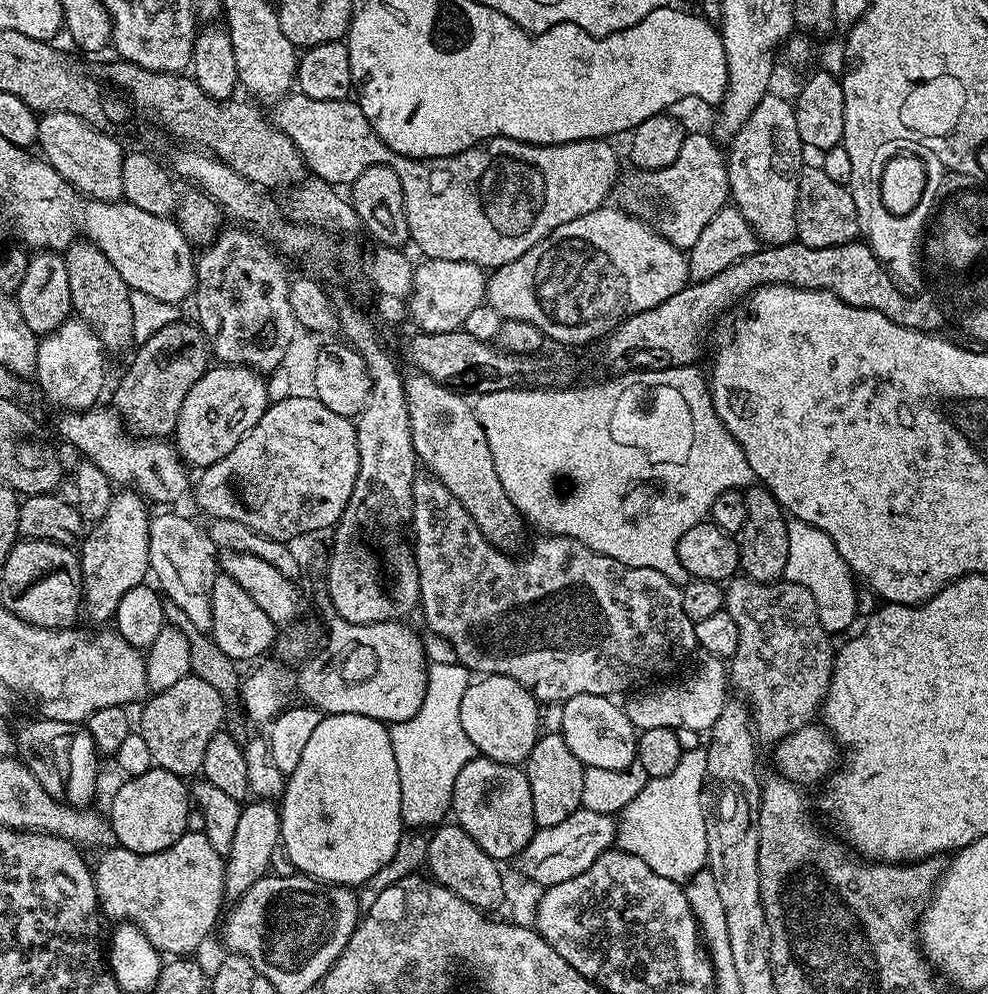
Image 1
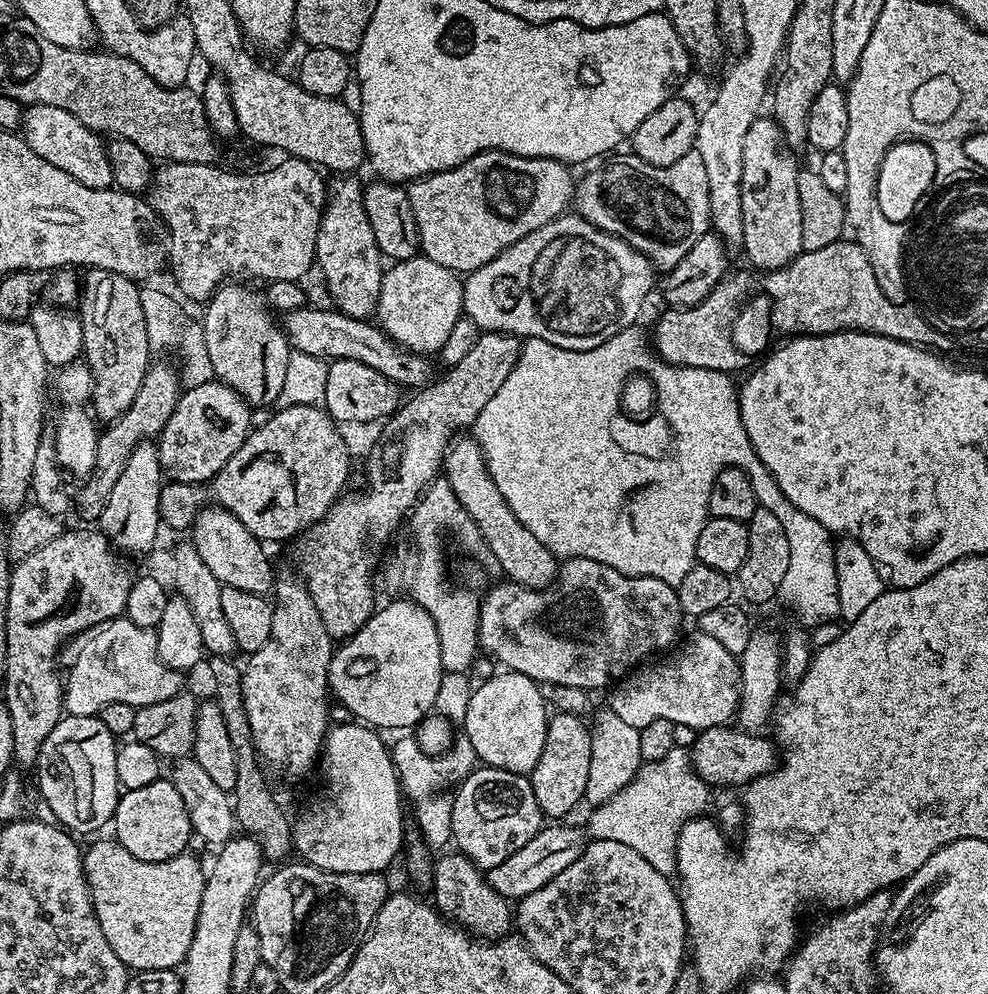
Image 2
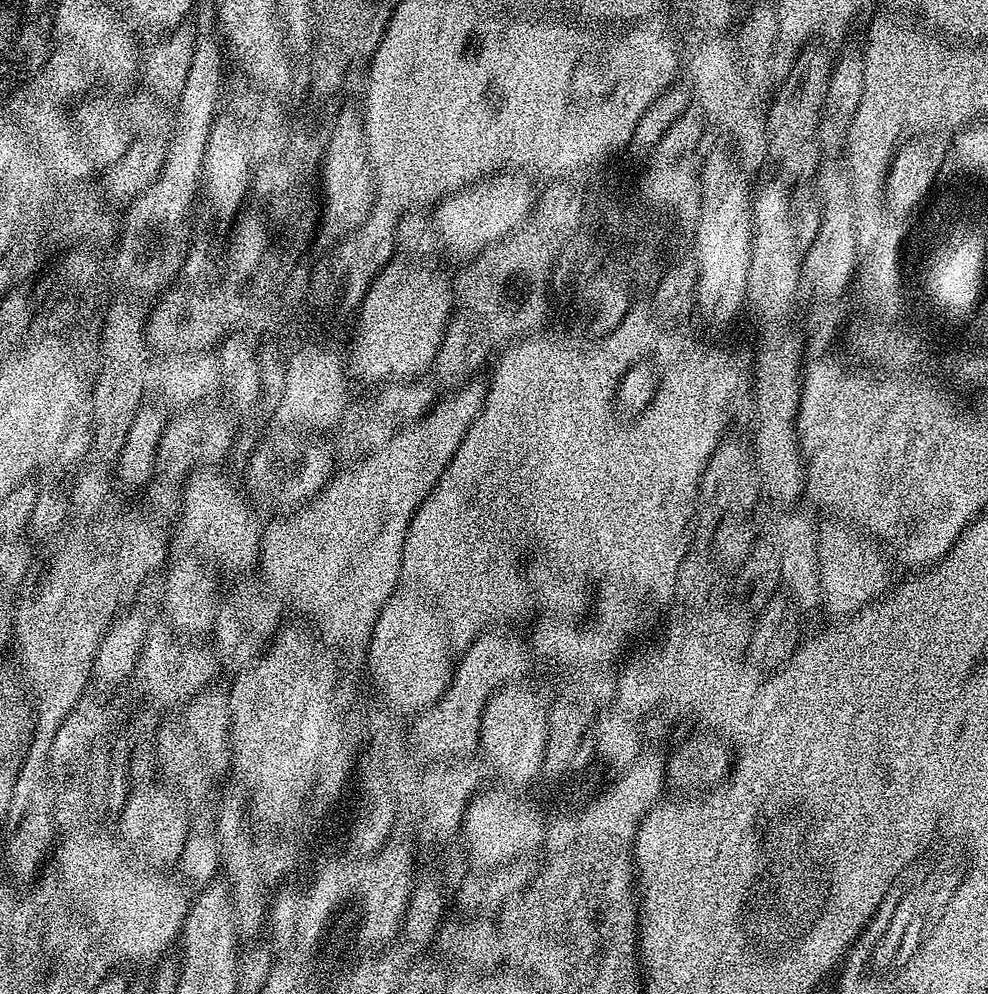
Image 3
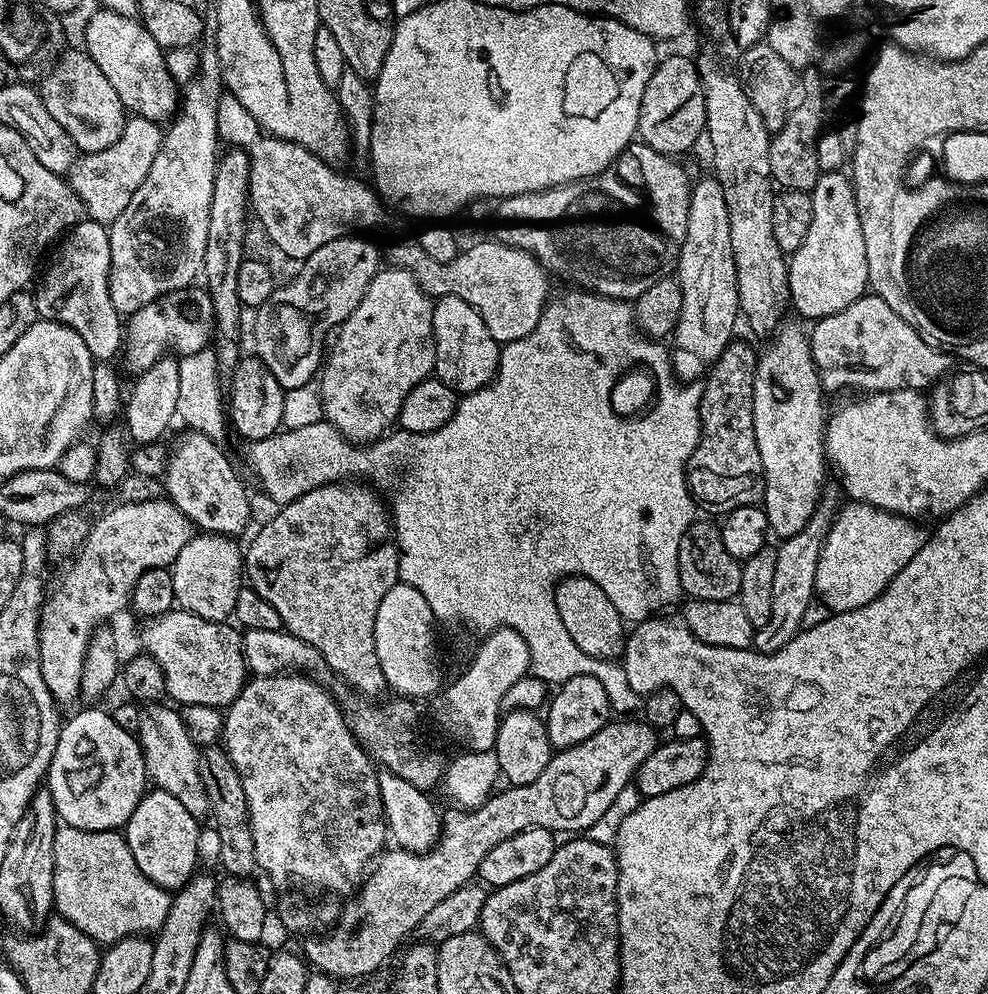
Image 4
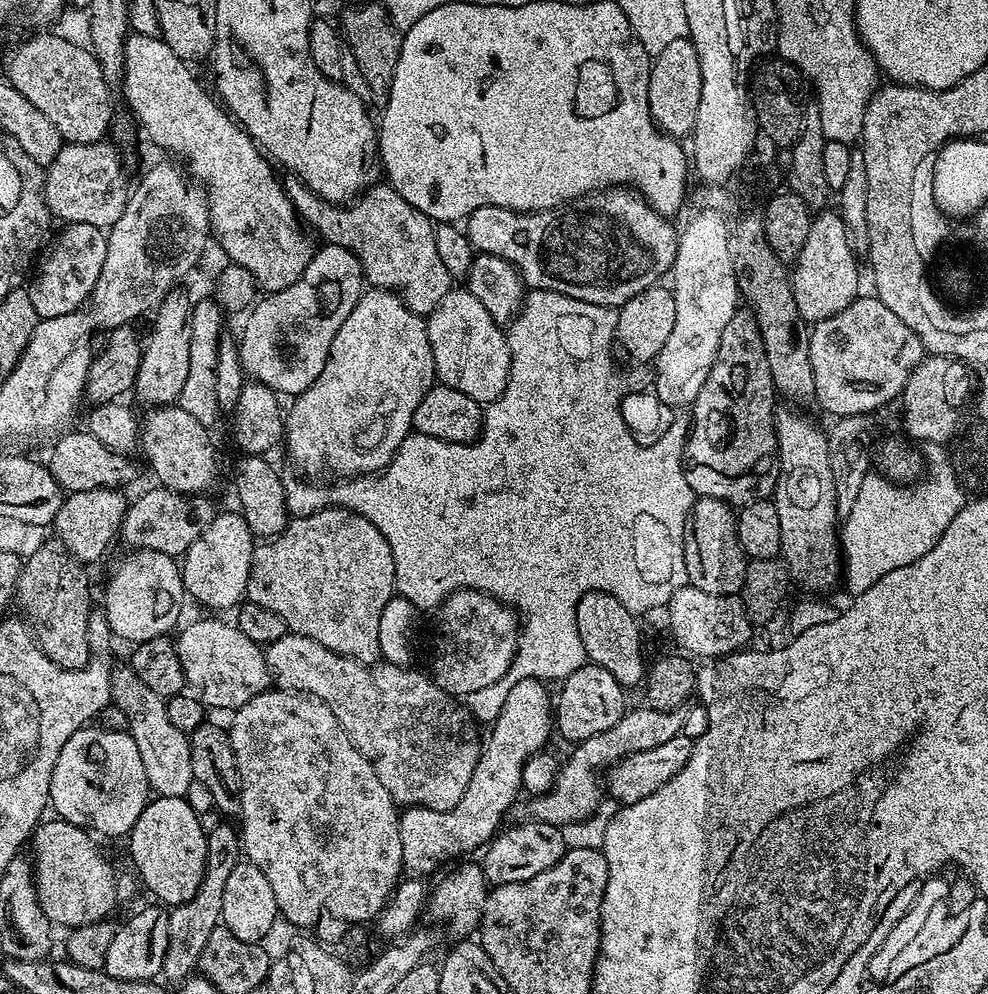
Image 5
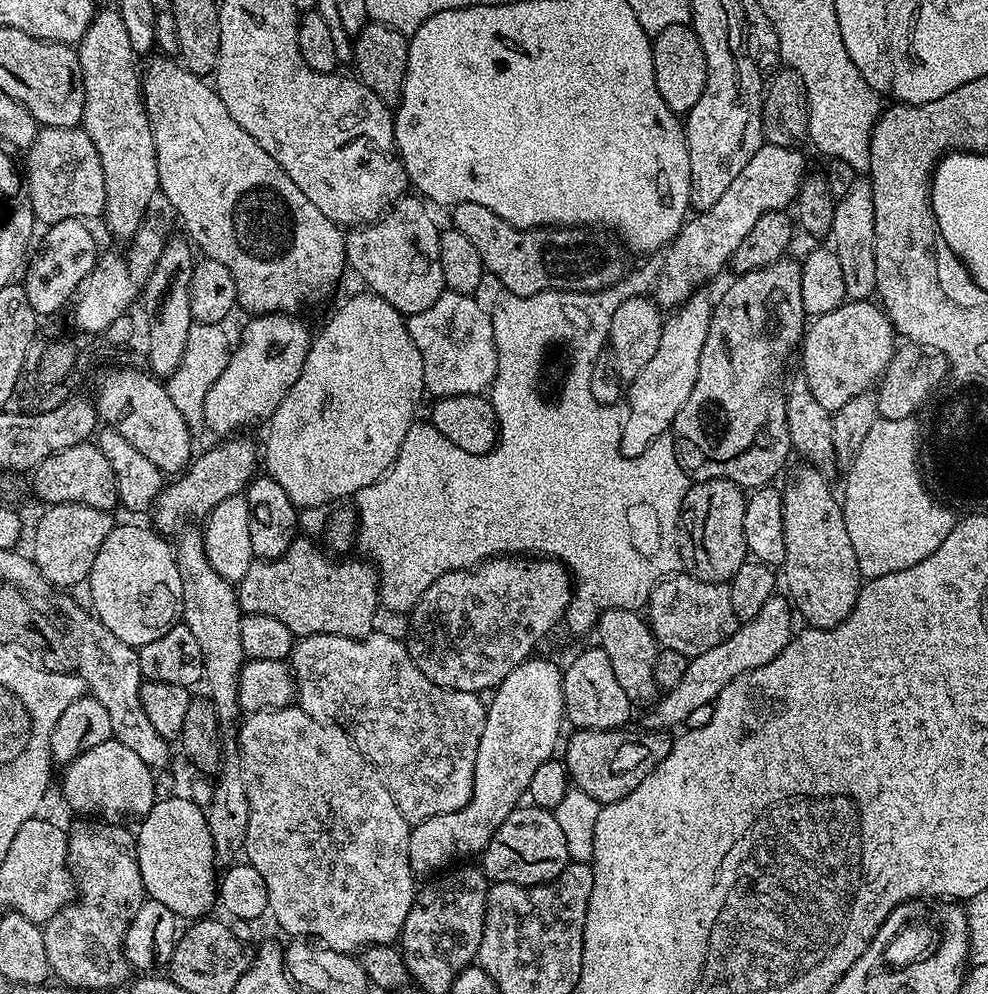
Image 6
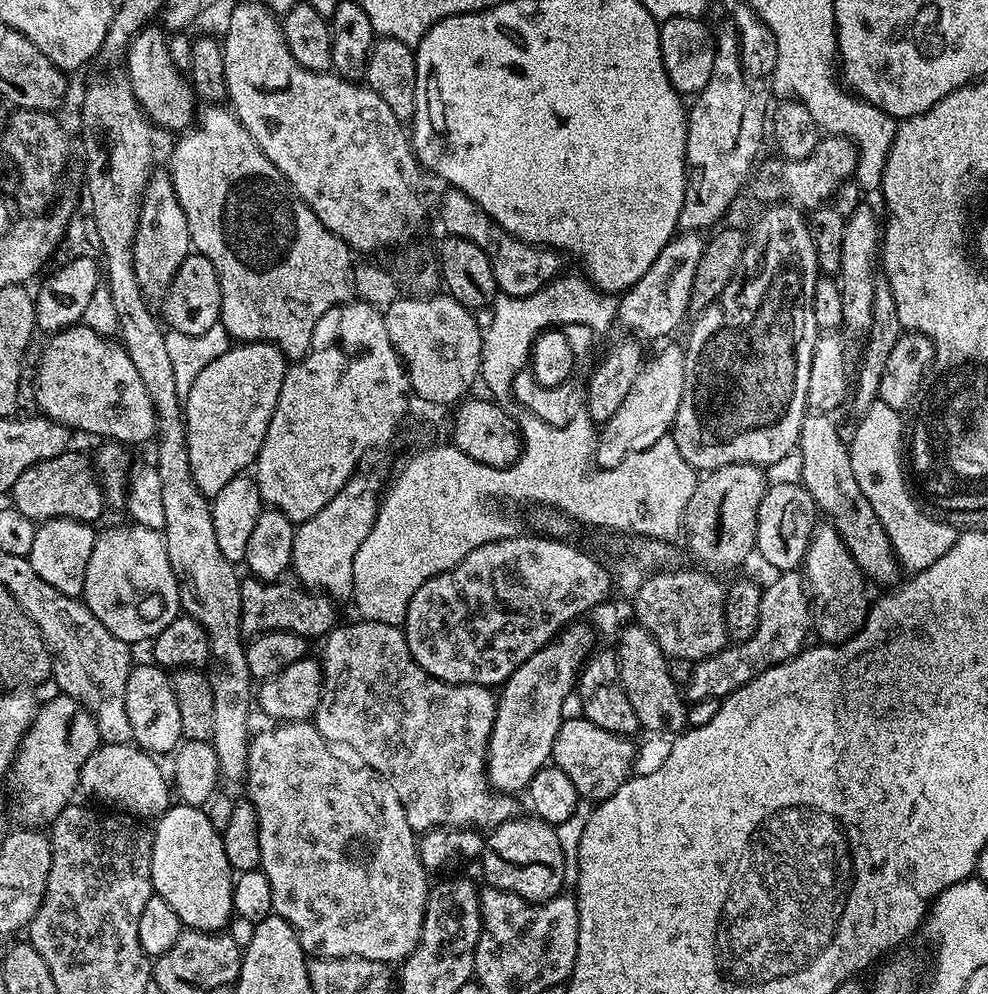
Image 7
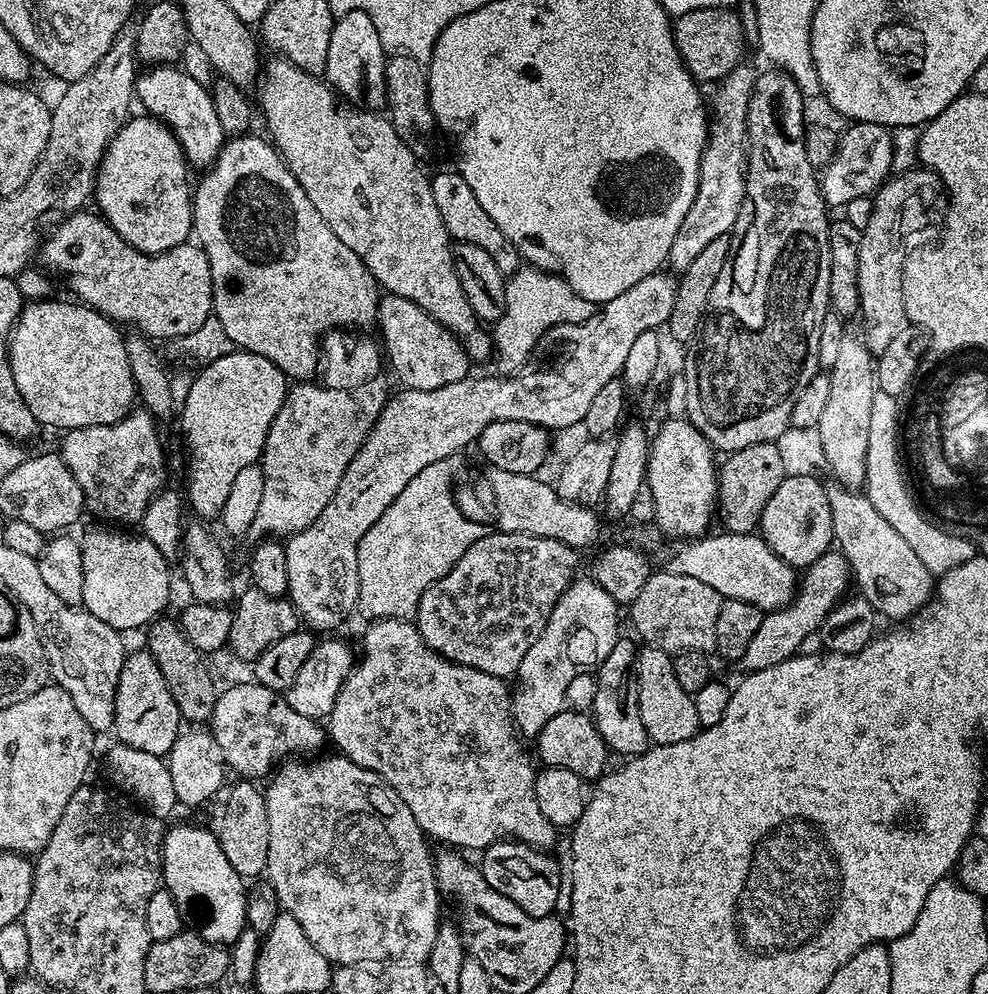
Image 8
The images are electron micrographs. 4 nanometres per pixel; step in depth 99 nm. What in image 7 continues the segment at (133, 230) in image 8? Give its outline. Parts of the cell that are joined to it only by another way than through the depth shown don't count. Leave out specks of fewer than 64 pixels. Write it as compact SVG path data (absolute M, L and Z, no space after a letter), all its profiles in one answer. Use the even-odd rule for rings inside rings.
M153 174L148 177L148 185L140 198L140 221L134 238L134 274L138 278L138 286L149 301L159 301L168 292L168 287L174 282L182 262L193 251L190 230L186 222L186 214L178 202L178 194L174 194L172 178L167 174Z

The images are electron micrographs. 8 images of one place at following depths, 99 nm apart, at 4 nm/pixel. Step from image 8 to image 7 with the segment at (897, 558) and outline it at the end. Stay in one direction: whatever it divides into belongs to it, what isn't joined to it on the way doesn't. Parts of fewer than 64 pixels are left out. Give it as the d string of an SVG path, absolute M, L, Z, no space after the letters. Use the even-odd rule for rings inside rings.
M809 411L802 422L798 451L802 460L801 481L804 489L811 494L817 509L824 512L827 519L838 530L842 542L850 550L854 562L864 572L869 581L877 580L884 586L892 586L901 579L901 565L896 559L896 551L892 548L890 538L878 522L878 514L874 514L874 506L858 486L858 478L854 478L854 466L848 453L848 444L840 437L833 417L827 412Z

